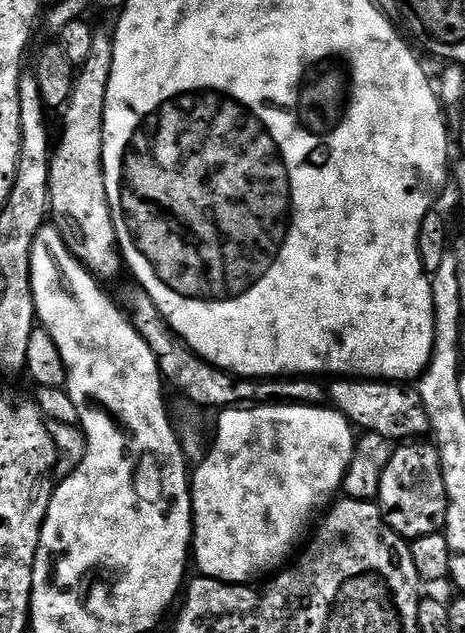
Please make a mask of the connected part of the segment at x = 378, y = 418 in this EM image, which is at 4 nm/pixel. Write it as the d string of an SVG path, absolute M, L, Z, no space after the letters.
M340 376L333 382L336 383L328 386L328 402L339 410L353 427L369 434L386 436L396 444L405 440L416 440L429 433L426 408L422 408L422 396L415 385L361 380L351 376Z

